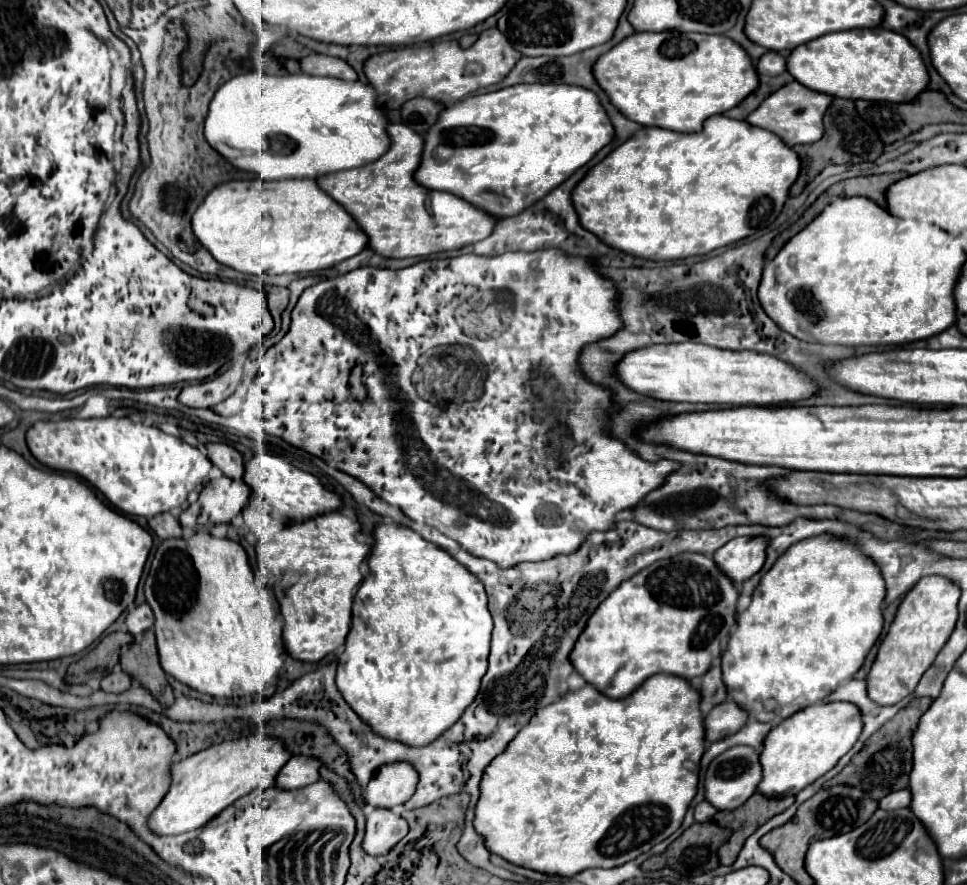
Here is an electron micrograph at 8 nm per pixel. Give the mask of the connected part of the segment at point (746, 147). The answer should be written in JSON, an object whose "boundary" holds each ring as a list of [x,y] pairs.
{"boundary":[[[711,116],[709,120],[705,120],[703,130],[695,132],[695,134],[681,134],[681,132],[671,132],[665,128],[641,128],[637,130],[627,142],[623,142],[619,148],[615,148],[605,160],[601,160],[595,168],[589,170],[587,178],[583,178],[577,188],[573,190],[573,206],[579,214],[581,226],[593,234],[597,234],[597,238],[601,242],[605,242],[607,246],[619,248],[631,256],[637,258],[645,258],[645,260],[679,260],[679,258],[689,258],[689,256],[697,256],[697,254],[709,254],[711,250],[735,244],[747,236],[759,236],[783,210],[783,204],[789,196],[789,188],[795,184],[797,176],[801,172],[801,160],[797,156],[797,152],[789,146],[785,146],[785,142],[781,142],[781,138],[777,138],[777,134],[757,128],[745,120],[733,120],[727,116]]]}

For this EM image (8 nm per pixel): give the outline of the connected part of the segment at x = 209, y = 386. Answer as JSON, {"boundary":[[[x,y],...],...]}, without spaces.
{"boundary":[[[235,362],[227,372],[219,374],[213,380],[185,386],[183,392],[179,394],[179,400],[181,404],[191,408],[213,408],[237,390],[241,376],[243,376],[243,366],[241,362]]]}

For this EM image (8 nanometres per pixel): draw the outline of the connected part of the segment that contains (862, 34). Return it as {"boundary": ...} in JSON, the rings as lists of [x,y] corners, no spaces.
{"boundary":[[[885,28],[833,32],[801,44],[787,58],[787,70],[797,82],[835,98],[899,104],[913,102],[929,86],[929,74],[919,50],[901,34]]]}

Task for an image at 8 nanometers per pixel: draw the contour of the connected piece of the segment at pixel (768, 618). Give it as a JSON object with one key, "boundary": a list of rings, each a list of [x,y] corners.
{"boundary":[[[821,534],[821,536],[813,536],[809,540],[801,540],[801,542],[793,544],[785,554],[781,554],[777,558],[773,568],[763,574],[759,586],[753,592],[753,600],[751,600],[749,608],[737,616],[737,630],[731,634],[727,652],[721,656],[723,680],[725,680],[731,700],[735,700],[741,708],[745,708],[749,712],[749,720],[759,720],[759,722],[769,722],[769,724],[779,724],[781,720],[789,718],[797,710],[823,702],[837,686],[851,680],[857,674],[857,670],[863,666],[869,650],[873,648],[873,644],[877,642],[877,638],[883,630],[883,610],[881,610],[883,600],[885,600],[885,578],[881,574],[881,568],[875,560],[865,556],[855,542],[849,542],[847,538],[833,536],[833,534]]]}

